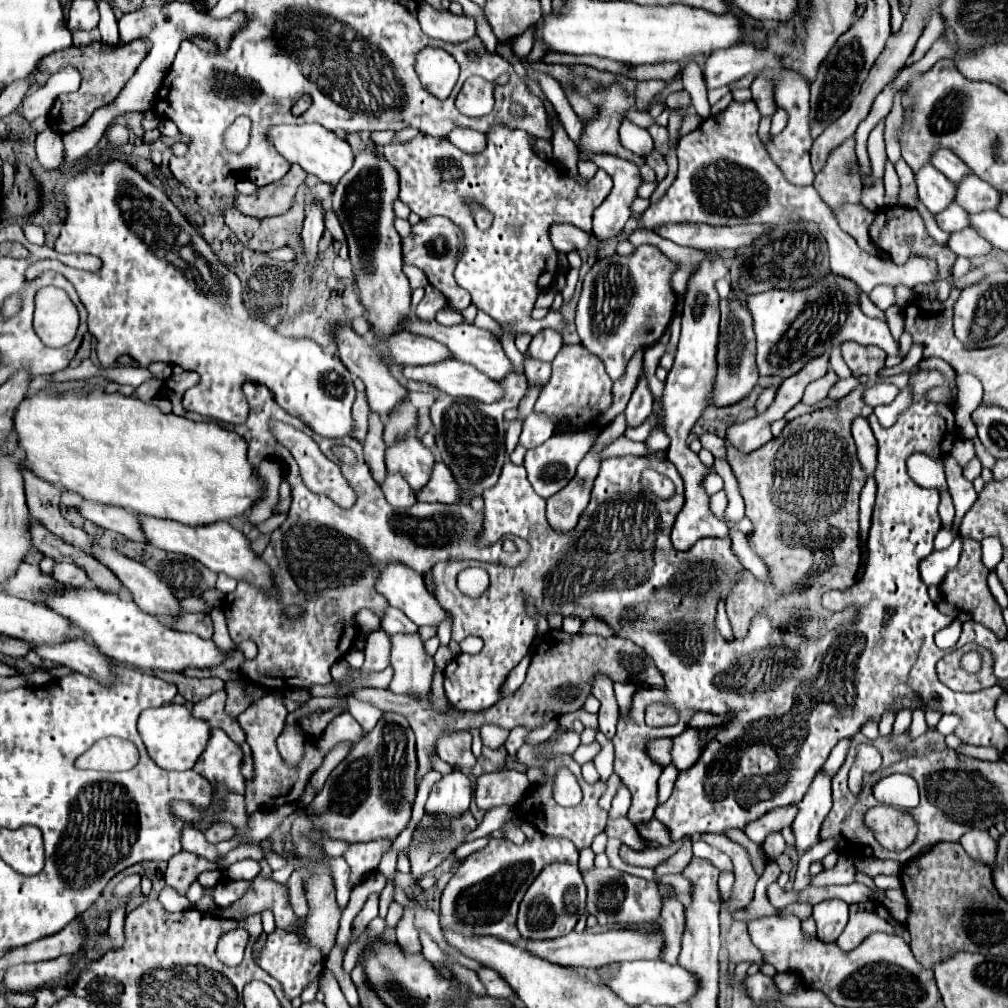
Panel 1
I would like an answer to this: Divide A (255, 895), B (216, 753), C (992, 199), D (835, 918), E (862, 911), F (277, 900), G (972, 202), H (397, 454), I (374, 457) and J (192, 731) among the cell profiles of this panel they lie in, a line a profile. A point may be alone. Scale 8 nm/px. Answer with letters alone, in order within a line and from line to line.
A F
B
C G
D
E
H
I
J

